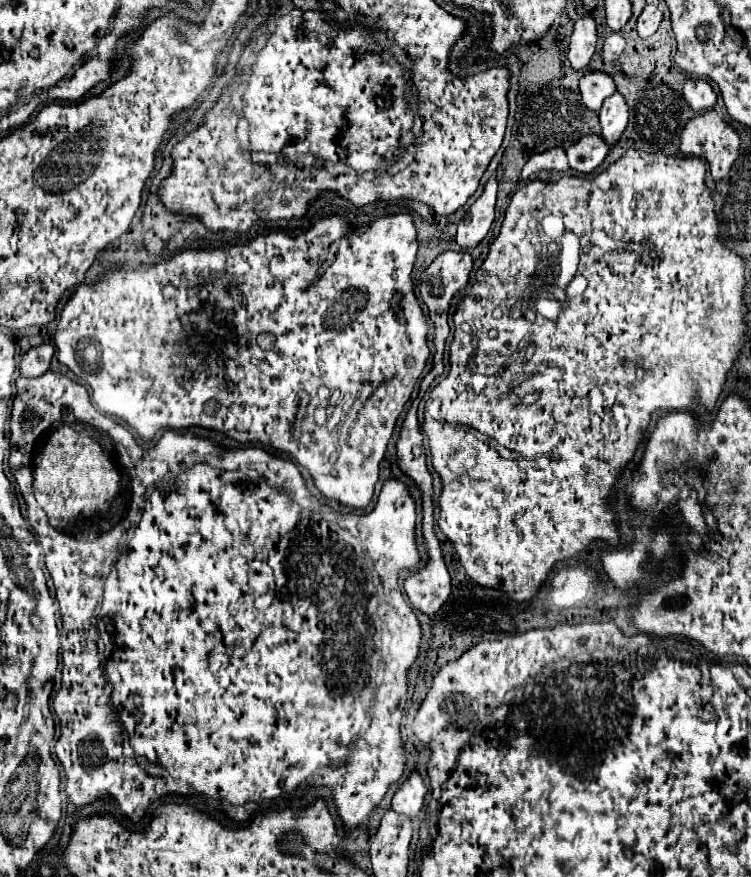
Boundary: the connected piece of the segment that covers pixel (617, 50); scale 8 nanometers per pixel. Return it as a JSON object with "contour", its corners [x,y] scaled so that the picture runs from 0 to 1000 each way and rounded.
{"contour":[[[814,38],[811,42],[806,42],[806,51],[803,51],[803,67],[806,70],[819,70],[832,56],[832,44],[827,38]]]}

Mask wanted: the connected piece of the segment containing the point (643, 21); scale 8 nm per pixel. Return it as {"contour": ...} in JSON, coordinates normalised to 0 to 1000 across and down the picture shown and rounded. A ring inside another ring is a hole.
{"contour":[[[859,6],[856,15],[851,17],[848,24],[848,35],[856,44],[862,44],[864,40],[870,40],[877,33],[877,26],[883,22],[883,13],[875,6]]]}

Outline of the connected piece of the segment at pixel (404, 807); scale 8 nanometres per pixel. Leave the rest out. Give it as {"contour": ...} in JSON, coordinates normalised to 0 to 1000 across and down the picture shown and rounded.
{"contour":[[[550,879],[531,895],[531,902],[523,906],[521,922],[529,927],[539,927],[539,929],[555,929],[563,920],[566,904],[569,904],[569,897],[563,895],[563,888],[555,884],[555,879]]]}

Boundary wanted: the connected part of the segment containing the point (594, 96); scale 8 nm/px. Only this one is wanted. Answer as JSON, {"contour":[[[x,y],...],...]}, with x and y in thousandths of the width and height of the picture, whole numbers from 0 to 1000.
{"contour":[[[803,81],[779,83],[771,90],[771,99],[774,99],[776,117],[790,127],[798,127],[803,120],[803,113],[811,111],[814,106],[819,106],[819,95],[816,95],[814,86],[803,83]]]}

